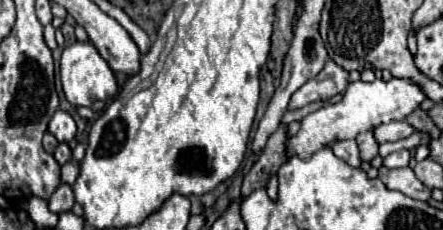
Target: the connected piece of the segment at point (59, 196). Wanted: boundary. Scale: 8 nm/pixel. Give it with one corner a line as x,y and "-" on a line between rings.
61,184
61,186
51,194
51,198
49,198
47,202
49,202
49,210
55,212
55,214
61,214
61,212
71,210
71,206
75,204
71,186
69,186
69,184

